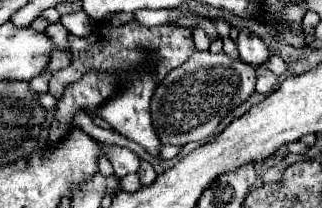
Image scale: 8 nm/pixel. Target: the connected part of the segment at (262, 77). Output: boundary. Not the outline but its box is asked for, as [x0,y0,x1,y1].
[256,67,278,95]

